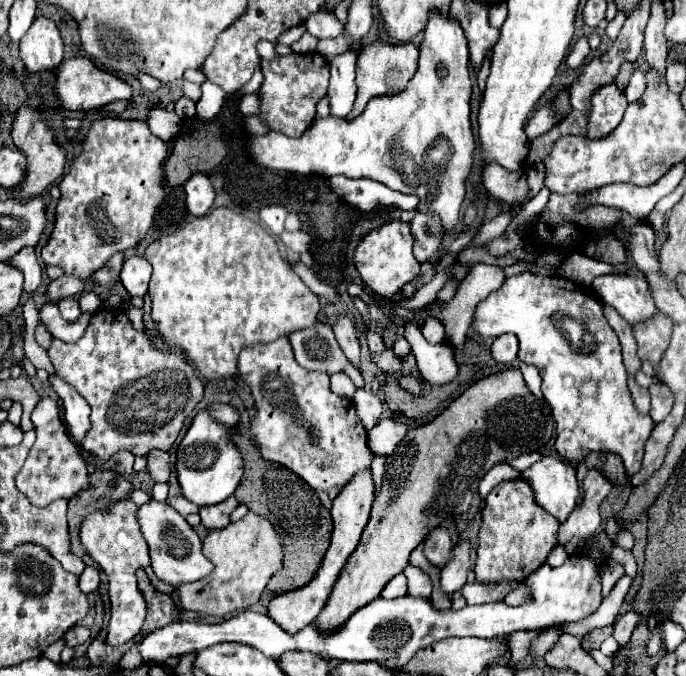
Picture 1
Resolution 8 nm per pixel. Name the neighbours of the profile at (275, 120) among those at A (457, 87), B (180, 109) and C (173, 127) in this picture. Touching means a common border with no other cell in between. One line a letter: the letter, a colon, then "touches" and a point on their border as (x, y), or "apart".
A: touches (293, 136)
B: apart
C: apart

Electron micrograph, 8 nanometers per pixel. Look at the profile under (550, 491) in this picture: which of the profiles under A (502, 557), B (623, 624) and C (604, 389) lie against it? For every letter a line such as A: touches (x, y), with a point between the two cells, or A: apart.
A: touches (537, 503)
B: apart
C: touches (568, 461)

